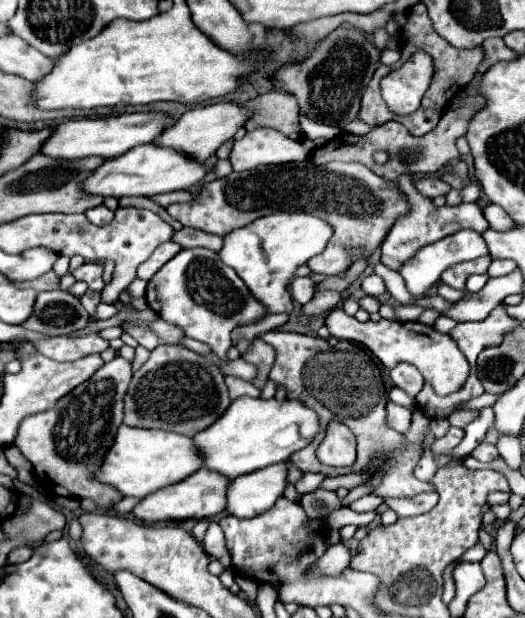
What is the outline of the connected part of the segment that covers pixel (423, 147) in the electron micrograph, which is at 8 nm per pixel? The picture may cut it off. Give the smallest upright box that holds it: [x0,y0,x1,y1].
[312,71,484,183]

